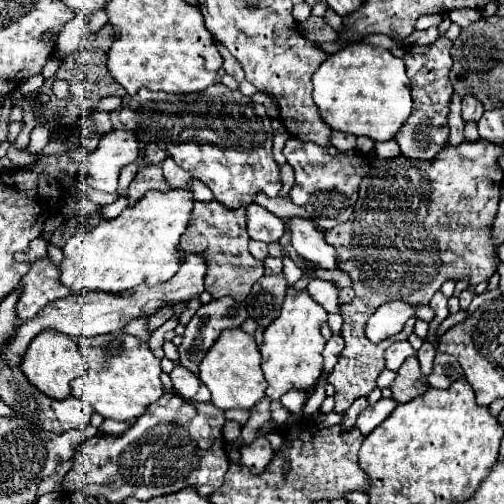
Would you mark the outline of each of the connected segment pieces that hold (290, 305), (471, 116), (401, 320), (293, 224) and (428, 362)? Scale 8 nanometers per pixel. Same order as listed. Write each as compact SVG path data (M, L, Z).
M288 287L286 299L280 311L280 317L266 327L264 331L264 345L260 347L262 353L262 371L268 381L266 395L278 401L290 389L310 389L320 373L322 373L322 351L324 351L324 337L320 327L328 321L328 311L316 303L308 291L298 291Z
M464 95L462 99L462 119L464 121L478 121L484 113L484 105L474 95Z
M388 301L380 306L380 309L368 319L366 333L372 343L380 343L386 337L392 337L399 333L404 327L404 323L410 319L422 319L422 321L432 321L432 309L428 305L408 305L404 301Z
M292 217L288 225L292 231L292 245L304 259L312 261L320 269L338 269L338 251L326 243L318 227L296 217Z
M424 341L424 345L422 345L422 347L418 349L418 353L416 353L416 357L418 357L418 361L420 361L420 369L422 369L424 375L430 375L434 355L436 355L436 349L434 349L428 341Z

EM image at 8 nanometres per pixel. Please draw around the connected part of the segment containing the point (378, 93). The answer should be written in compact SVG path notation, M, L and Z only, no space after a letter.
M350 43L328 59L312 75L314 103L322 119L342 133L366 135L374 141L388 141L400 131L412 111L412 89L402 59L382 47Z

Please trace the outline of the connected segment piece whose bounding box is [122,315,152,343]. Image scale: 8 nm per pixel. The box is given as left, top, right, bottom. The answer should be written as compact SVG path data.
M146 315L146 317L136 317L136 319L132 319L130 323L126 323L122 331L138 337L142 343L148 343L148 339L150 339L150 335L152 335L152 331L148 331L148 323L150 323L150 317L148 317L148 315Z

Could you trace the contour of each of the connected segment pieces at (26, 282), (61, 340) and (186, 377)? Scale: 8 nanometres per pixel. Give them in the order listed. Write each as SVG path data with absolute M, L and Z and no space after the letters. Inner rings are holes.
M48 255L32 263L30 271L22 279L22 285L24 291L18 303L18 315L22 321L36 317L42 307L72 293L68 287L60 285L60 269Z
M42 331L28 345L22 357L22 371L42 393L48 393L48 397L66 399L70 397L70 381L84 375L86 361L80 355L76 339L72 339L70 335L60 335L60 331Z
M180 363L172 369L170 379L174 383L174 391L184 399L192 399L200 389L200 379L192 371L184 369Z

